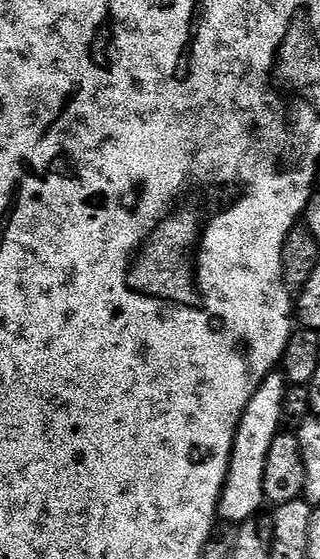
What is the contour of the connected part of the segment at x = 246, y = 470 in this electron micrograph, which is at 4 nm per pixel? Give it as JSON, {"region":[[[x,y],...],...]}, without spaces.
{"region":[[[280,372],[268,374],[251,396],[251,404],[247,404],[243,412],[233,441],[233,455],[225,477],[225,489],[217,501],[217,513],[222,523],[225,521],[225,524],[240,524],[249,518],[256,518],[262,513],[261,506],[266,505],[263,468],[267,465],[267,451],[271,448],[271,440],[275,440],[275,436],[282,429],[283,396],[286,389],[284,374]]]}

